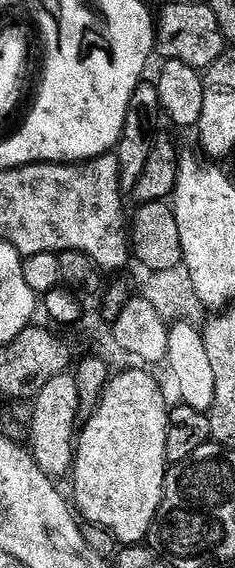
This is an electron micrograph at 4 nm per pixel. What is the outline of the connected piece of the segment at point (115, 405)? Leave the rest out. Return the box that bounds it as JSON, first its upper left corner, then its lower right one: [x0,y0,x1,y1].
[74,369,169,544]

